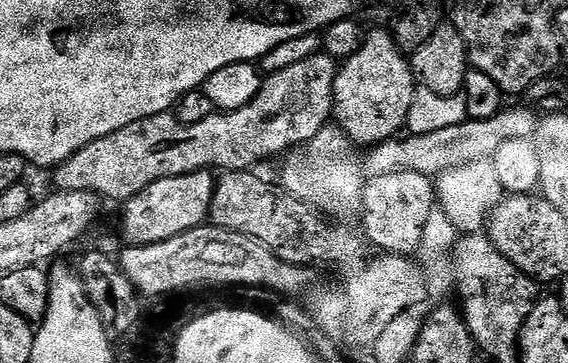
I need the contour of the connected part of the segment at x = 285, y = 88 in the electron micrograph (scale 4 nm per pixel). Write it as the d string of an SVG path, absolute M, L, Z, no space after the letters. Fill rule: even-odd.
M319 51L311 55L308 59L304 59L301 63L295 63L292 67L284 67L284 71L276 71L269 74L263 80L260 91L256 95L256 99L252 99L252 103L248 103L248 107L240 107L240 111L232 111L231 113L214 112L208 119L204 119L201 123L192 123L191 125L181 125L181 123L170 113L161 113L155 117L148 119L140 119L136 123L128 123L128 127L120 127L120 131L116 131L112 135L104 135L100 139L96 139L92 143L88 143L84 147L80 147L78 151L66 161L60 163L53 170L55 186L58 189L67 189L68 191L88 191L89 193L98 194L99 198L106 199L111 197L117 203L125 203L129 197L134 197L140 191L144 191L144 187L148 187L156 179L168 179L176 175L188 175L195 173L200 169L208 169L214 171L250 171L255 168L257 161L262 161L265 157L277 158L279 155L285 154L287 151L302 145L308 139L312 139L312 135L316 135L316 131L320 131L331 120L334 111L334 83L336 75L340 68L339 62L326 54L325 51Z

